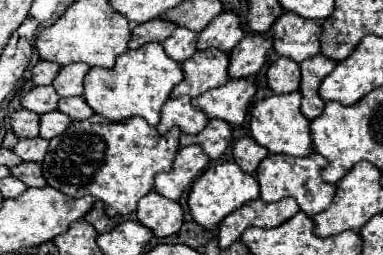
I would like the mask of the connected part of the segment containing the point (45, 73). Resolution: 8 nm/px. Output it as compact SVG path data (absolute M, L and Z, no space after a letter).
M39 60L39 62L33 66L33 70L31 70L31 74L33 74L31 80L33 80L33 84L35 84L35 86L47 86L47 84L51 84L53 78L57 76L59 68L61 68L59 64Z

